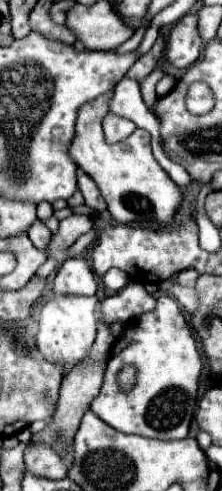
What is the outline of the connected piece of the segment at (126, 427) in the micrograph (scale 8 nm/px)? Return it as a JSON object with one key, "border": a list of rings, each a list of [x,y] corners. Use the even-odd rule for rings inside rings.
{"border":[[[160,296],[156,308],[152,312],[144,312],[134,322],[128,322],[128,332],[114,342],[102,390],[90,408],[100,420],[118,432],[156,440],[182,440],[188,436],[196,408],[200,374],[202,358],[178,302],[170,296]],[[124,364],[132,364],[138,370],[136,386],[130,392],[122,392],[116,382]]]}

